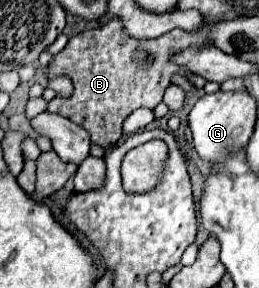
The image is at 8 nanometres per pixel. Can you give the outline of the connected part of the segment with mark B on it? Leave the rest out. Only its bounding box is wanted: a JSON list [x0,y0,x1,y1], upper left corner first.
[46,19,206,147]

